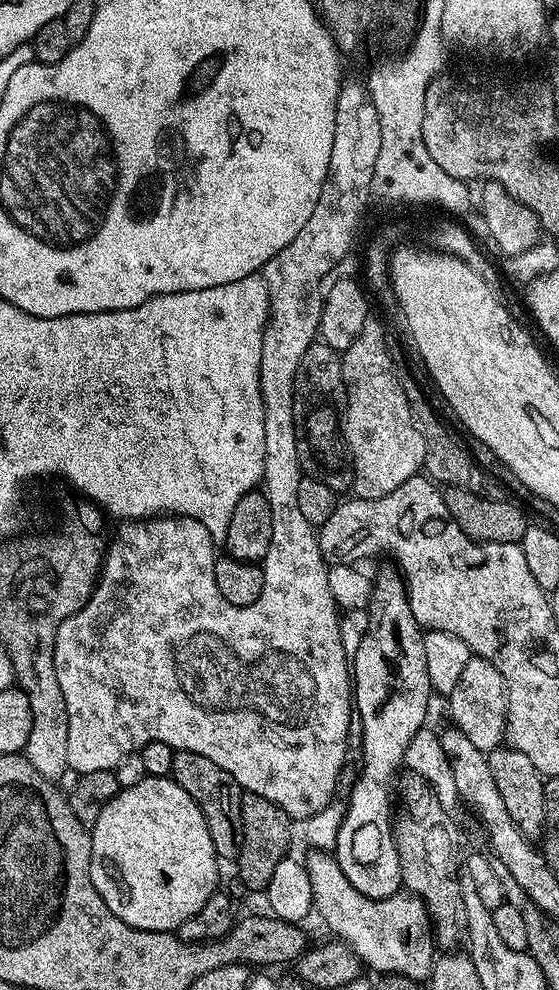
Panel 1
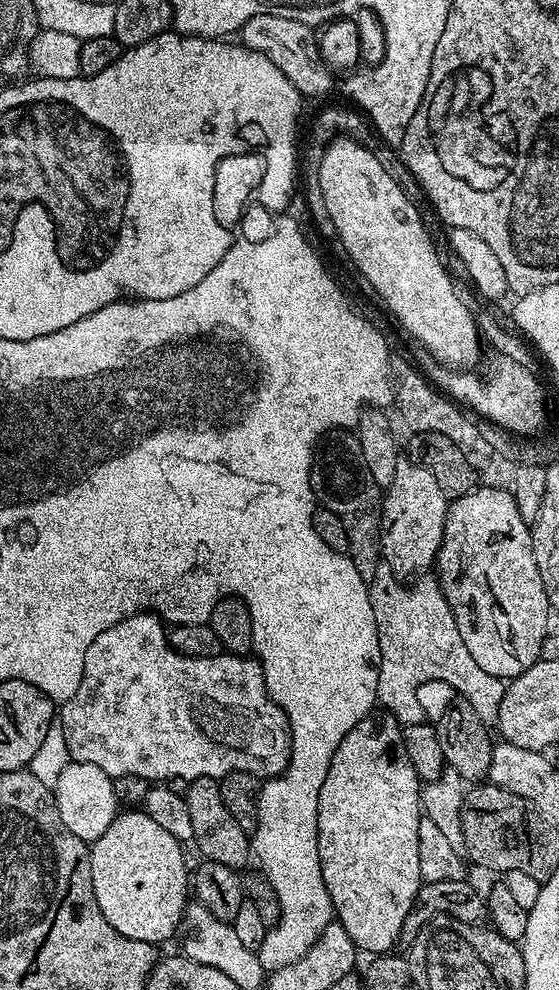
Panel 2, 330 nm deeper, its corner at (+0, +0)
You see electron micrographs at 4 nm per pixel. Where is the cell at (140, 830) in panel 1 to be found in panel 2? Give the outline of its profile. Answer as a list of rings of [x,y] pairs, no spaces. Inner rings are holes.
[[[124,810],[115,816],[110,822],[109,828],[95,843],[91,845],[92,853],[92,885],[94,886],[94,898],[98,898],[98,910],[102,910],[102,914],[106,918],[106,922],[110,922],[110,926],[114,926],[114,930],[118,934],[122,934],[126,938],[134,938],[142,942],[150,942],[159,945],[160,940],[168,940],[176,932],[176,927],[183,921],[186,916],[186,905],[190,900],[190,871],[183,865],[185,849],[182,847],[181,841],[174,838],[174,834],[169,834],[167,830],[162,830],[162,826],[158,826],[158,822],[154,822],[154,818],[150,818],[142,810]]]

